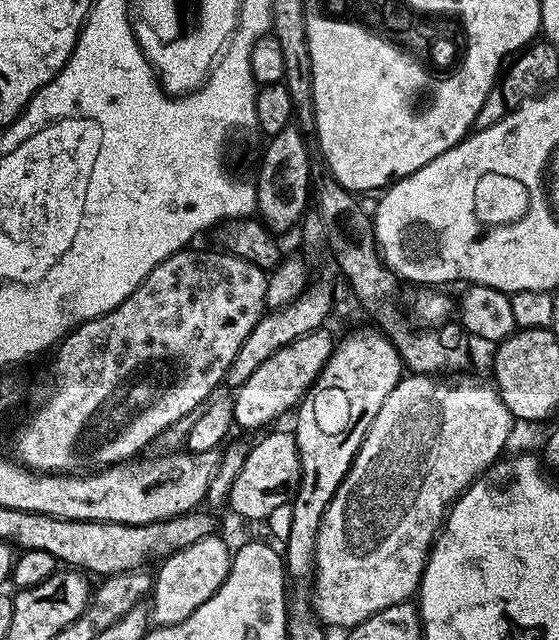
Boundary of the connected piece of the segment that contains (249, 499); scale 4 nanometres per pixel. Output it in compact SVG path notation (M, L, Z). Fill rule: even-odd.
M293 432L269 433L246 453L244 467L240 467L240 475L236 475L228 494L228 505L250 521L265 522L276 507L290 505L302 479L297 436Z

